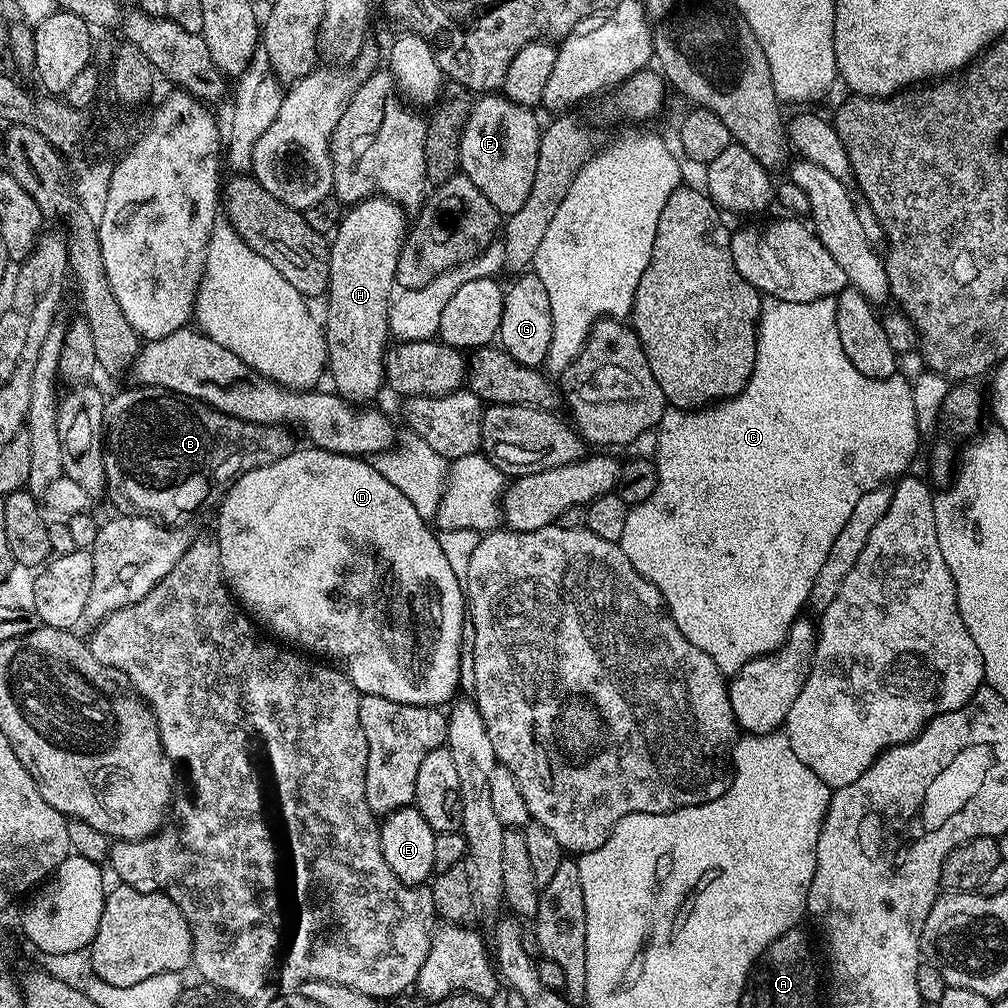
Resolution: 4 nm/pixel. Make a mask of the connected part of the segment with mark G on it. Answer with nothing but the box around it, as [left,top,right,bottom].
[498,270,552,369]

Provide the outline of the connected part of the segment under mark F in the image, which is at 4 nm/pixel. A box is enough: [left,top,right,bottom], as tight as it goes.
[460,94,542,218]

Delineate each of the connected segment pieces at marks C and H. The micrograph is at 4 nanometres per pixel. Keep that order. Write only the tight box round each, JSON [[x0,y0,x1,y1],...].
[[619,297,950,677],[322,196,410,406]]

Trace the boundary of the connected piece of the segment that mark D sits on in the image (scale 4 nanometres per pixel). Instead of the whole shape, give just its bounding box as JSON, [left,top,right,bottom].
[214,447,466,705]

